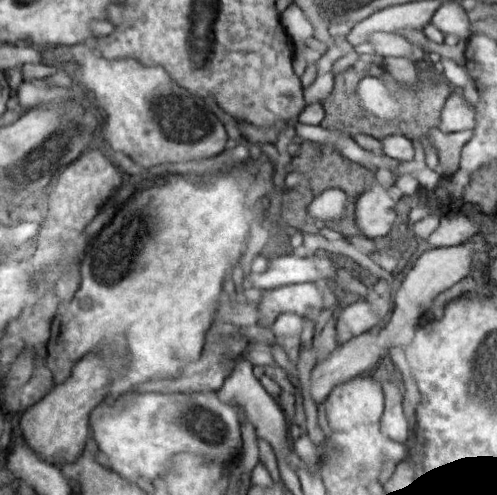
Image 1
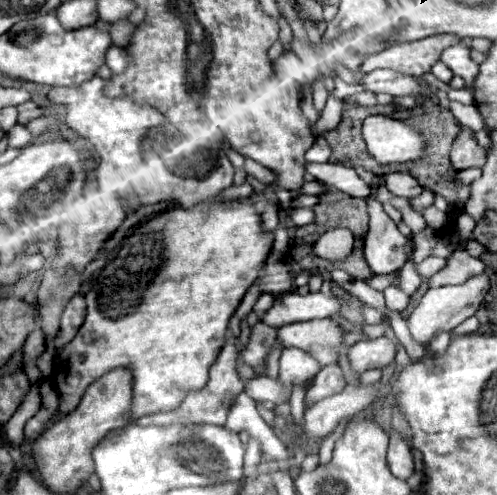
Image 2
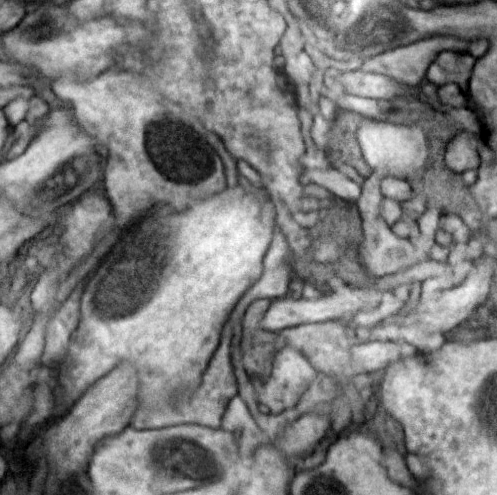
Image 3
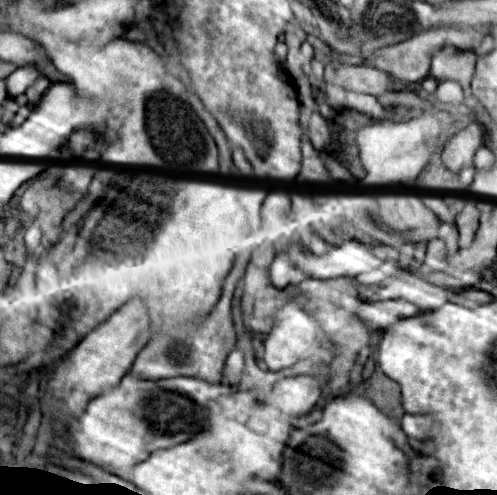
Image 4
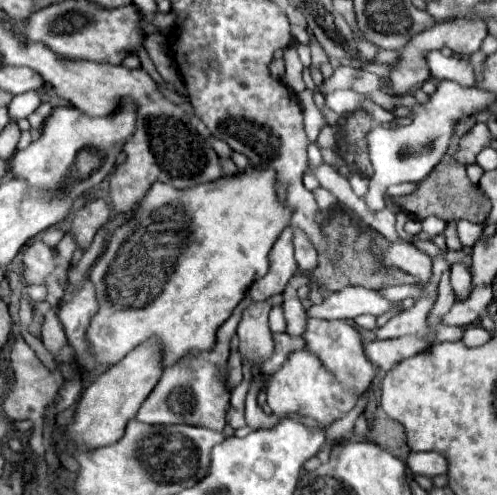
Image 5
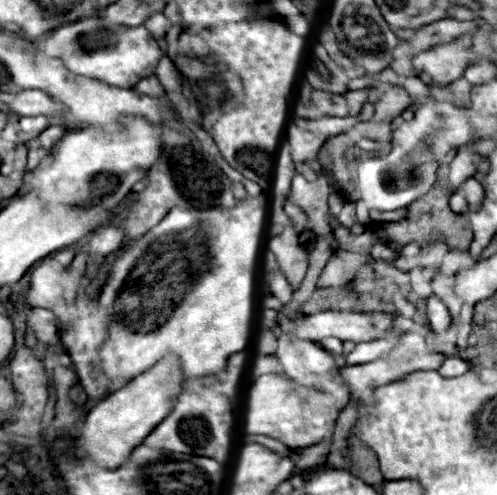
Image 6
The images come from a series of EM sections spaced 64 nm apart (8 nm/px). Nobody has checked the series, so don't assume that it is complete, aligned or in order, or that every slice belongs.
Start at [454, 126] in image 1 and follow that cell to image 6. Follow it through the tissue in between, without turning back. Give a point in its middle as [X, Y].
[465, 165]

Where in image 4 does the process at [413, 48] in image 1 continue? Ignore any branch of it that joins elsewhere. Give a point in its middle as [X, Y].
[357, 79]

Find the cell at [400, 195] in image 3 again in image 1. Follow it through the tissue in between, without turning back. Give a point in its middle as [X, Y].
[400, 148]

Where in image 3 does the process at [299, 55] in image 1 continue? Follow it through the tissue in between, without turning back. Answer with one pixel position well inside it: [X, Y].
[305, 115]

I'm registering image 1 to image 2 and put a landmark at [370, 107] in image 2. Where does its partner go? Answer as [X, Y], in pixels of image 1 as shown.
[363, 69]

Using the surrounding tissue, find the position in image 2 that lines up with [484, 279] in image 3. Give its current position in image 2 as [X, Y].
[491, 275]

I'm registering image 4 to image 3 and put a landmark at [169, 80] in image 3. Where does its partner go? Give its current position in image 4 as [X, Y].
[172, 53]

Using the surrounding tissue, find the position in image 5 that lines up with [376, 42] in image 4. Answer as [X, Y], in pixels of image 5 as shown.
[373, 48]

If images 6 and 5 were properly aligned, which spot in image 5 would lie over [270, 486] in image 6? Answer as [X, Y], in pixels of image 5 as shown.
[303, 463]

